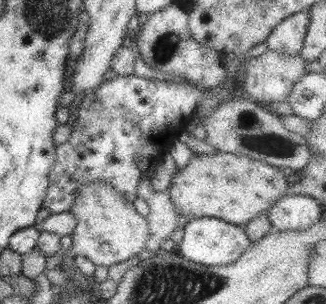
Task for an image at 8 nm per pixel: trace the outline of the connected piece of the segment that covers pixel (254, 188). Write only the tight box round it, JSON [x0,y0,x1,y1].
[167,150,292,226]

